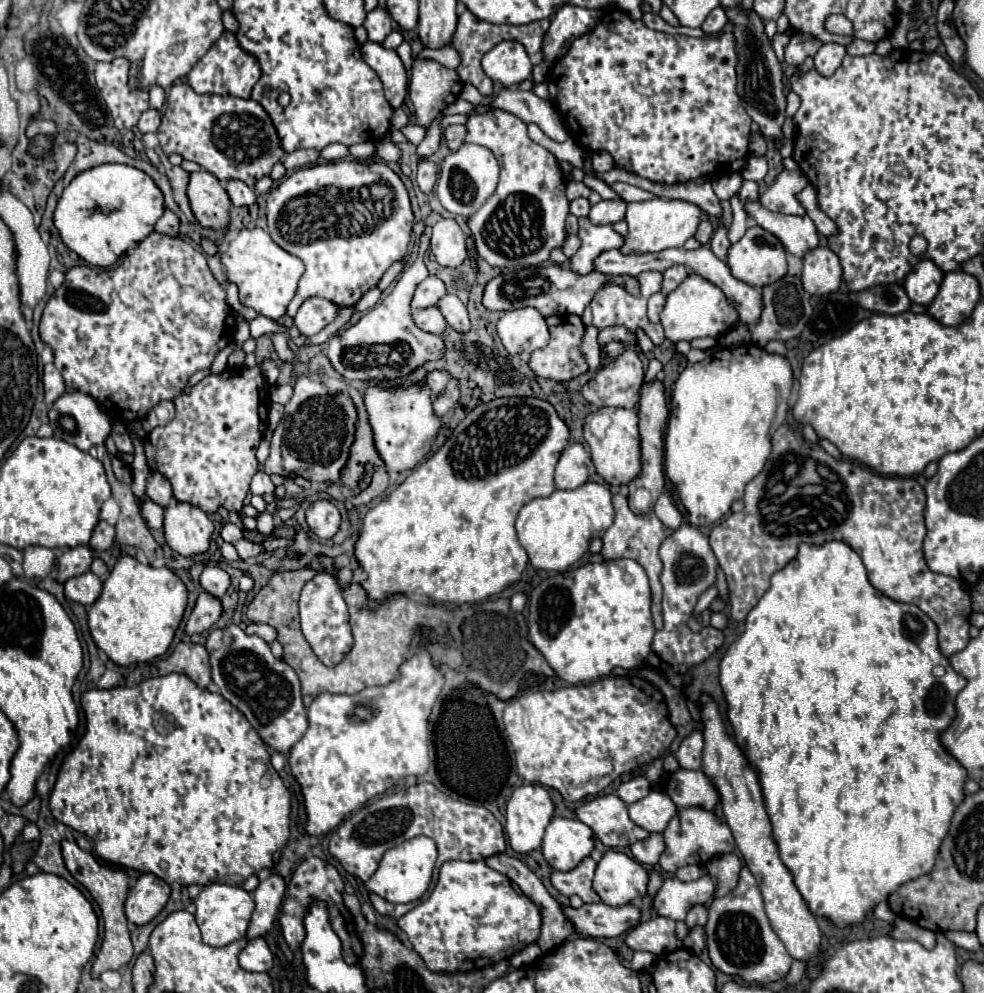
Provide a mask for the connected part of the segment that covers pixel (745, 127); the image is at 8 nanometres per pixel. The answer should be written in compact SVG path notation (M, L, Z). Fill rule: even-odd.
M612 11L604 17L598 27L582 37L578 37L568 53L558 59L552 67L552 73L548 77L548 89L550 89L550 99L554 107L562 113L564 121L568 123L572 139L588 151L606 151L614 157L616 167L626 169L630 173L636 173L648 181L654 183L684 183L690 179L698 179L704 175L714 177L714 173L724 175L730 171L740 171L748 159L748 135L750 135L750 123L752 119L742 107L742 101L736 93L736 55L734 55L734 35L726 33L722 37L710 37L710 39L696 39L688 35L670 35L662 31L652 31L648 29L642 21L630 19L624 11Z

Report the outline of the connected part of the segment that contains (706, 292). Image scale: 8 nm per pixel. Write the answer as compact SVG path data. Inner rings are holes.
M692 273L688 275L672 293L666 297L666 305L660 313L660 323L664 327L664 335L676 343L676 341L692 341L698 337L714 337L718 339L724 335L734 323L738 323L738 313L726 303L726 297L722 291L712 285L708 279Z

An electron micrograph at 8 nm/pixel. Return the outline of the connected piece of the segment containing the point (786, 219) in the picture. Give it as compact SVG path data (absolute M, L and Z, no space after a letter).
M742 181L740 191L736 193L744 205L748 217L752 217L762 229L780 239L784 249L796 257L804 257L810 249L818 247L818 231L808 215L792 217L768 211L758 201L758 183Z

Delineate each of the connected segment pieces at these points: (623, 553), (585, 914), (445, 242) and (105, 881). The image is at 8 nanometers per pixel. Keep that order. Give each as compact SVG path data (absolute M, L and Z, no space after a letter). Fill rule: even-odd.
M614 495L612 497L612 505L616 511L614 523L606 529L606 537L604 539L604 547L602 547L602 555L604 559L622 559L622 557L630 557L634 561L638 561L648 579L650 579L650 589L652 589L652 617L654 617L654 627L660 631L662 629L662 585L660 585L660 573L662 573L662 561L658 557L658 547L662 545L662 541L666 537L672 535L672 529L668 529L652 511L646 515L634 515L628 507L628 497L624 495Z
M604 903L582 905L580 909L564 907L566 915L574 923L576 931L594 937L594 939L610 939L628 933L632 927L640 923L640 909L632 903L622 907L610 907Z
M440 219L432 231L432 253L444 267L458 267L468 257L466 235L454 219Z
M74 839L62 841L62 855L64 855L66 869L72 873L72 877L80 885L84 885L90 891L94 901L100 905L100 911L104 917L104 939L100 945L100 953L96 955L96 959L92 963L92 977L100 977L100 973L108 971L108 969L120 969L122 965L126 965L132 959L132 943L130 943L130 933L128 933L126 915L124 915L124 901L128 895L127 873L118 867L100 863L92 853L82 851Z

